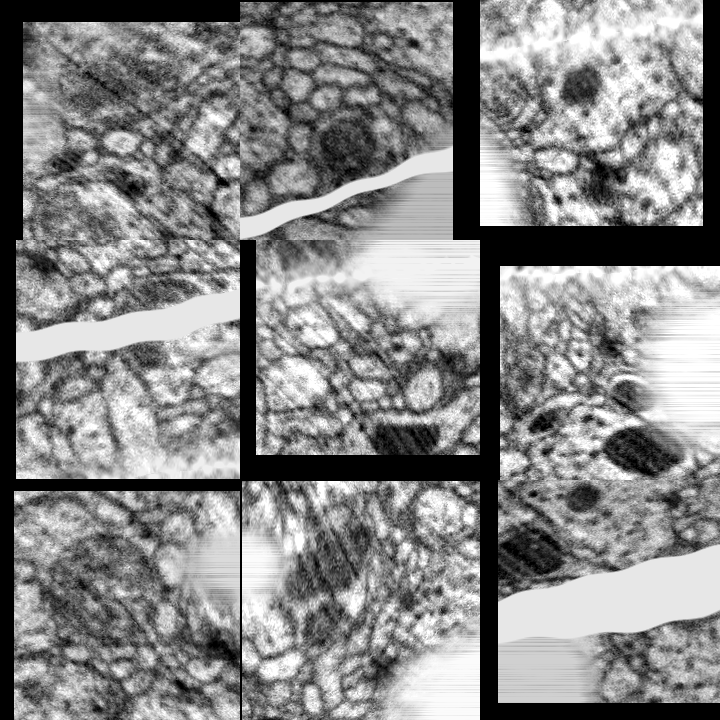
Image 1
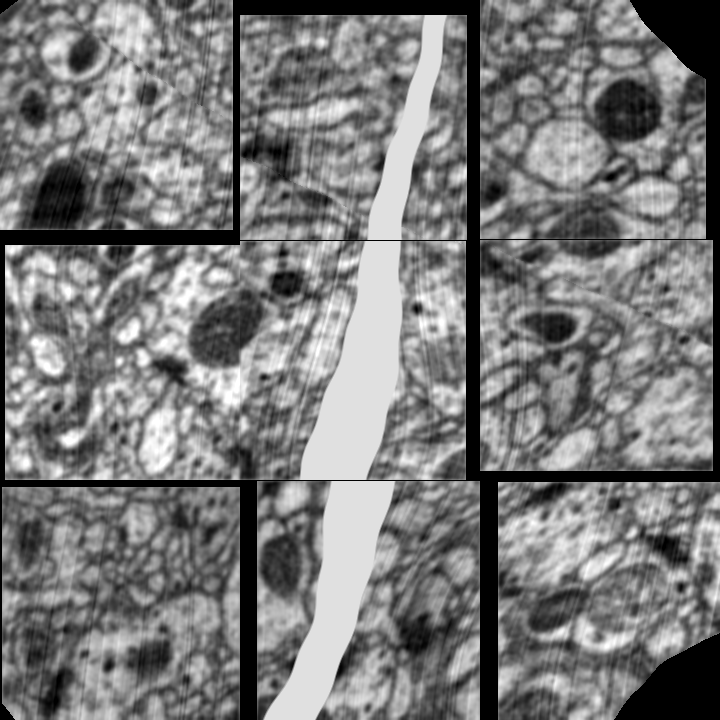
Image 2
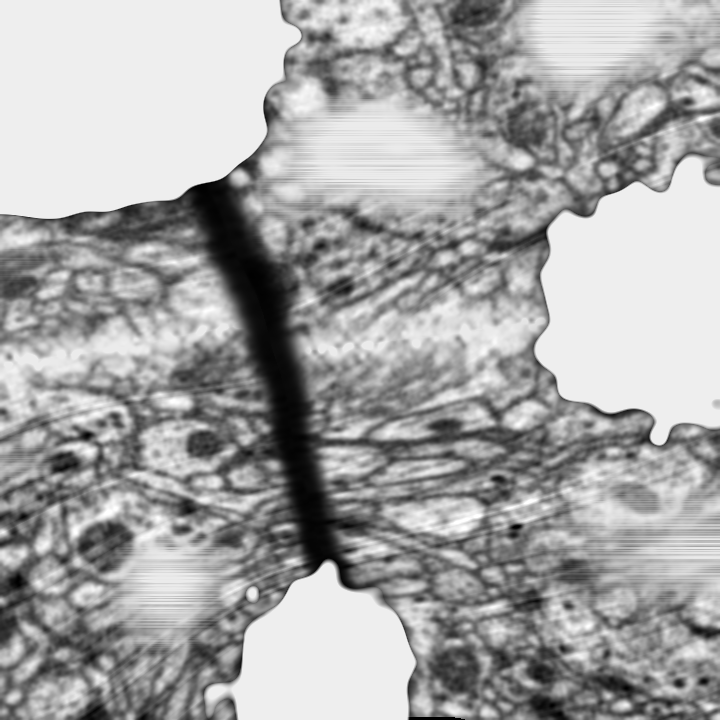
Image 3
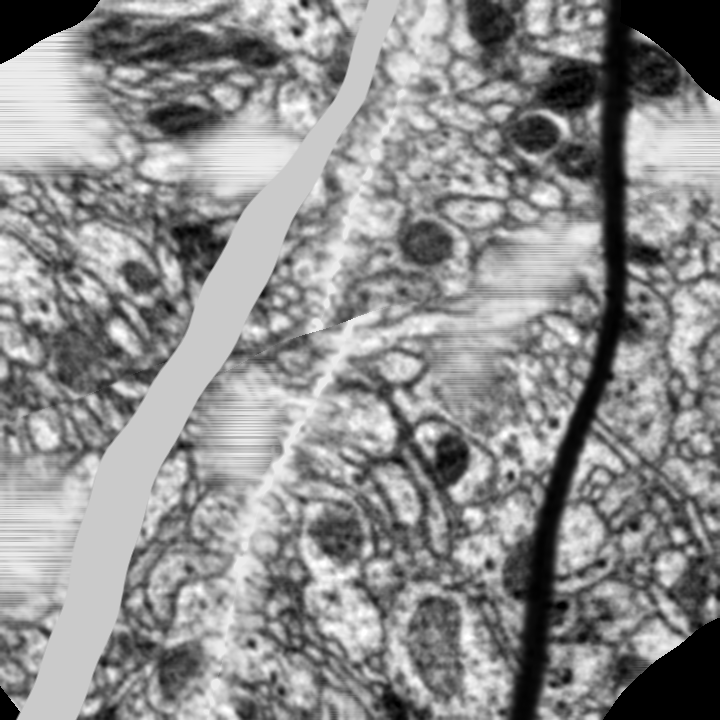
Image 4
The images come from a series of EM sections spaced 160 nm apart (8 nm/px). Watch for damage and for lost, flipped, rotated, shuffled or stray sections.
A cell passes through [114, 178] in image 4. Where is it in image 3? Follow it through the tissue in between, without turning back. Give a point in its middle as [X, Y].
[153, 368]

